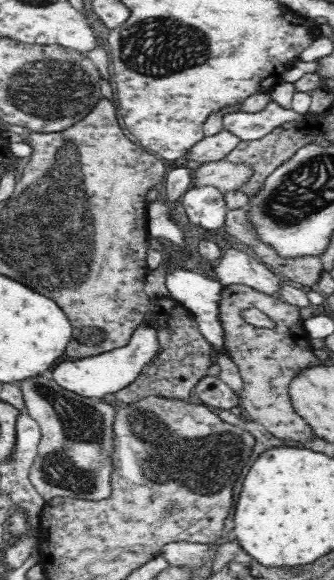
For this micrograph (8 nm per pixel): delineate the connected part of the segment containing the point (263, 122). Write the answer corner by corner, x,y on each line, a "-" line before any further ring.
269,101
267,107
259,113
231,113
231,115
223,115
223,127
227,131
231,131
235,137
239,137
241,141
257,141
265,135
269,135
273,129
285,125
285,123
293,123
295,119
301,121
307,115
299,115
293,109
285,109
281,105
277,105
277,101

